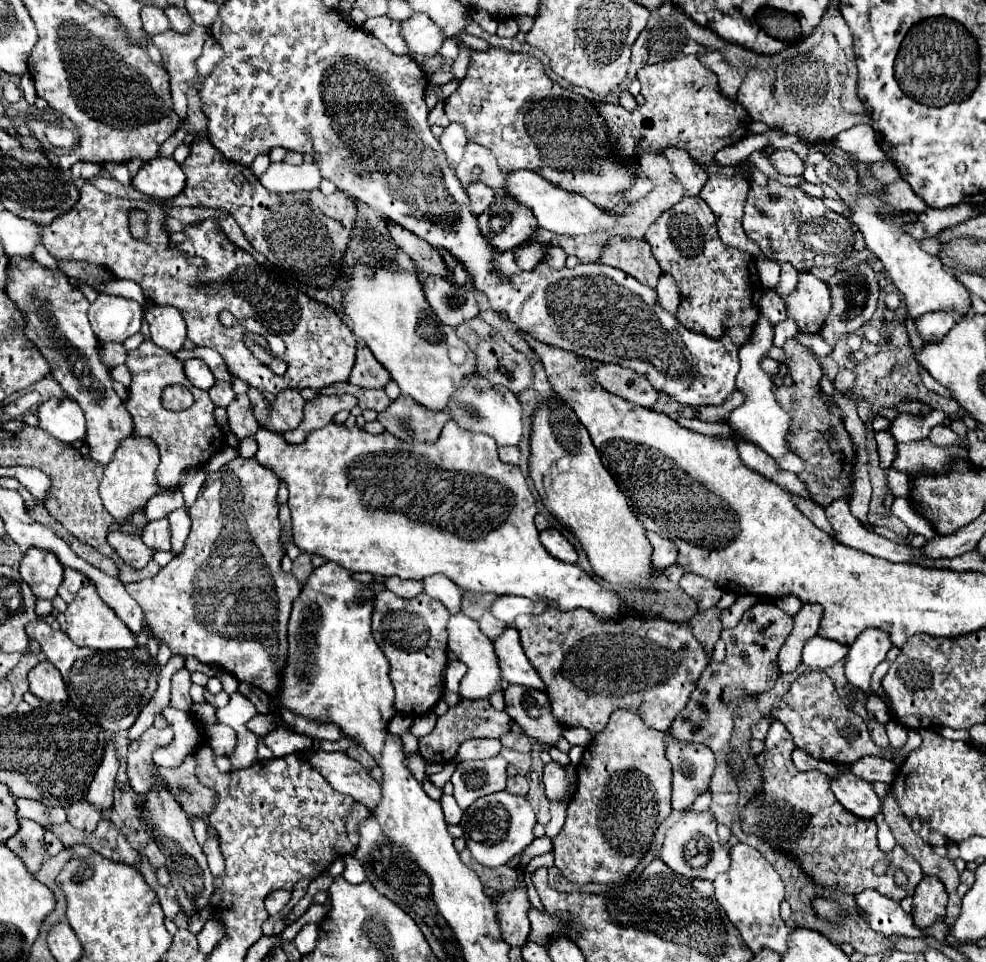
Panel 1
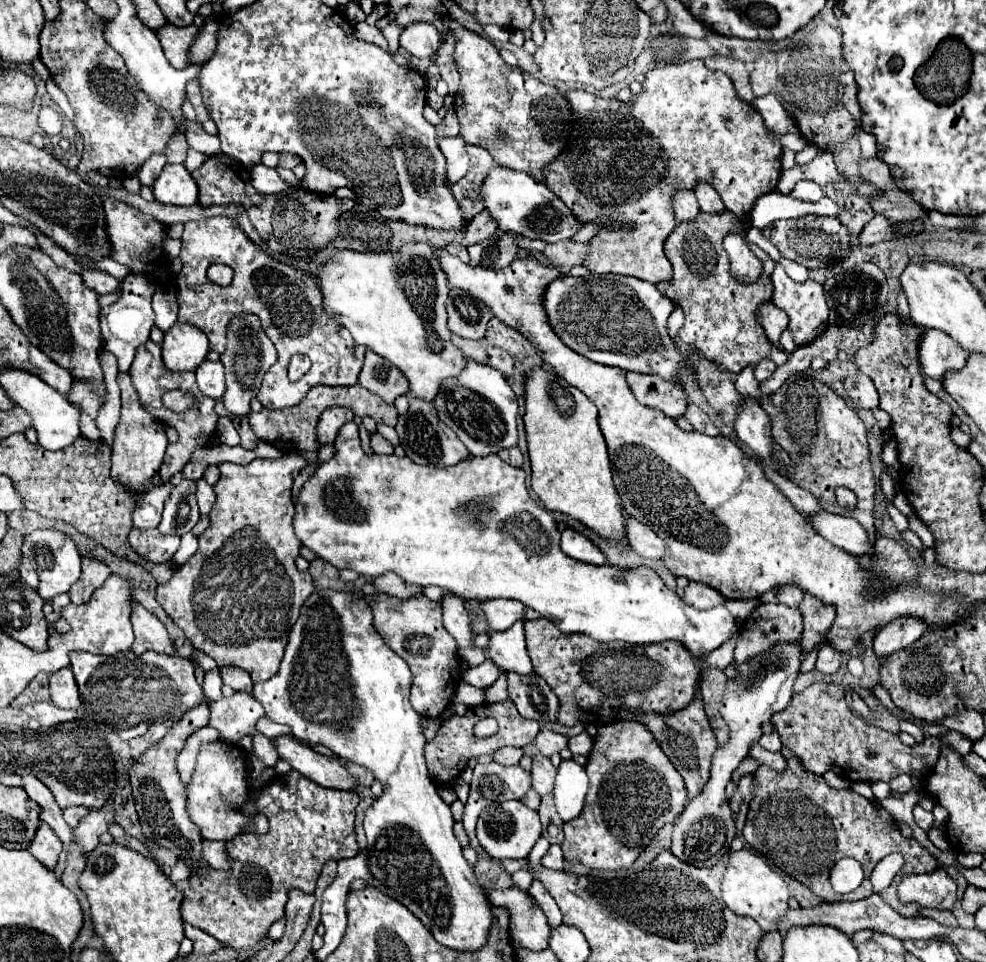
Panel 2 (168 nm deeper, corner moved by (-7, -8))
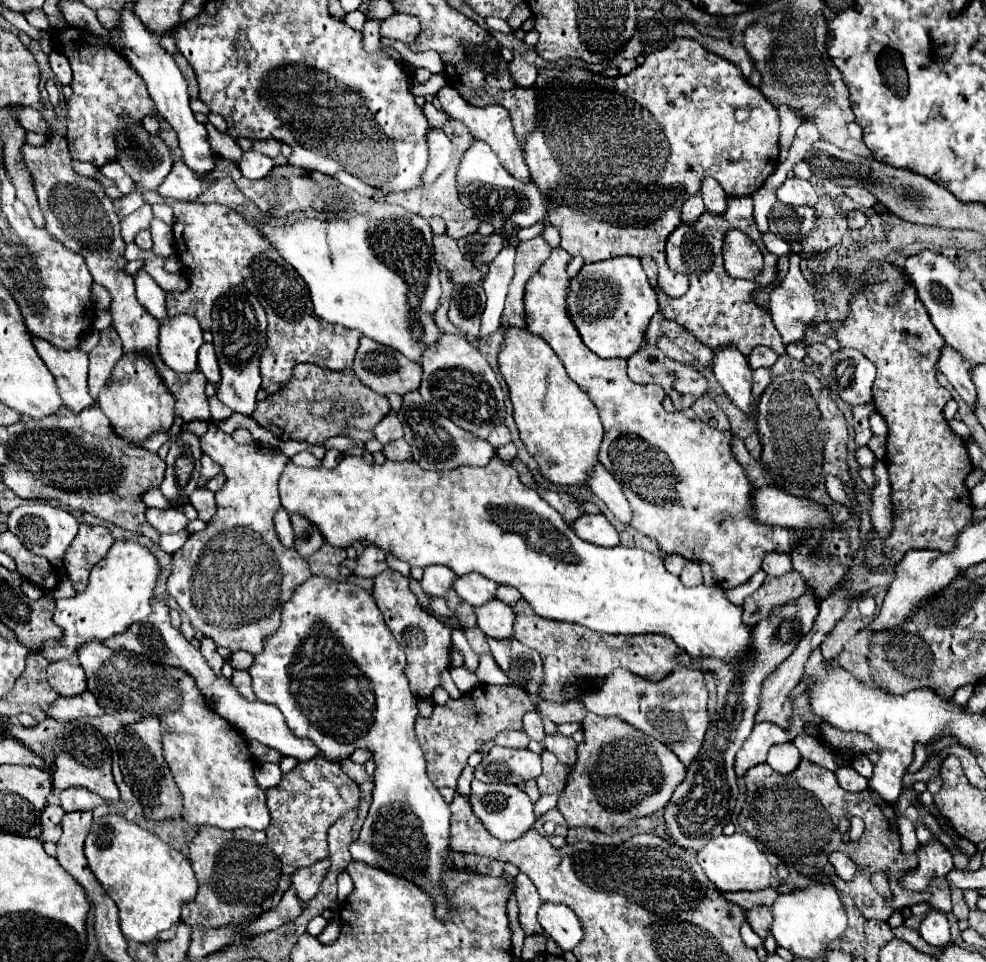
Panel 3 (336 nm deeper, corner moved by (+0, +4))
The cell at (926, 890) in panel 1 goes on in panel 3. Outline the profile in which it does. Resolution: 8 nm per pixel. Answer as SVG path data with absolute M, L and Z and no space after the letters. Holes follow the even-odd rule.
M932 839L926 845L920 845L916 849L916 855L920 859L918 867L902 877L902 887L910 889L910 891L926 889L930 879L944 877L954 867L950 849L944 843L940 843L938 839Z

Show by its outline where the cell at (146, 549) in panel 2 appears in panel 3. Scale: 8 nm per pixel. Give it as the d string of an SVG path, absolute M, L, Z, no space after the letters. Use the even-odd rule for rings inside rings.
M170 507L170 509L148 509L146 511L146 519L160 533L176 533L176 531L182 531L188 525L188 517L176 507Z

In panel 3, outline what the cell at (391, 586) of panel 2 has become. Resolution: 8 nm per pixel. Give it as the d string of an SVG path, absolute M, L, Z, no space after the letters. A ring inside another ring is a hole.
M368 545L364 547L362 555L356 559L356 569L354 575L358 577L376 577L386 569L386 555L382 549Z

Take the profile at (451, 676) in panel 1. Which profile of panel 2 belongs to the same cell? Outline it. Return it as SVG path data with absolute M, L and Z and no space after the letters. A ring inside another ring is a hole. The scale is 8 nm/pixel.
M487 659L479 667L471 667L463 673L465 683L469 683L473 687L481 687L481 689L491 687L497 681L497 677L499 677L499 669L495 667L495 663L491 663L491 659Z

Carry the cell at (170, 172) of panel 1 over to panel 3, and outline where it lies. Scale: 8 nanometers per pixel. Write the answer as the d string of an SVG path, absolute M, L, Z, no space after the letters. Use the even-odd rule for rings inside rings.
M176 159L176 167L172 167L168 179L158 187L158 193L172 201L196 201L202 195L204 187L200 177L186 167L182 159Z

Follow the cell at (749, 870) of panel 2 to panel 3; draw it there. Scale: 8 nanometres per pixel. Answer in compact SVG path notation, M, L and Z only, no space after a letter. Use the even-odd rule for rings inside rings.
M745 832L712 837L702 849L696 851L696 859L706 877L722 891L758 891L770 887L770 879L781 862L764 844Z

